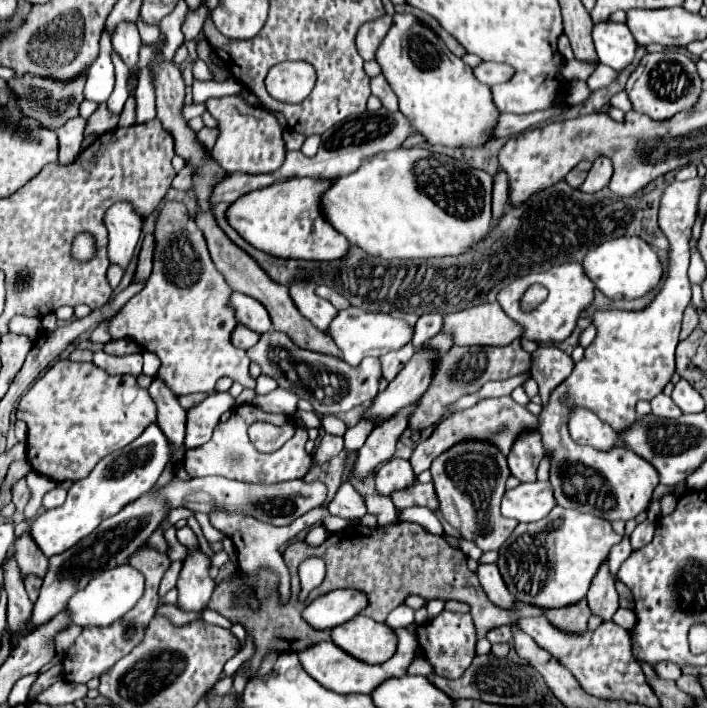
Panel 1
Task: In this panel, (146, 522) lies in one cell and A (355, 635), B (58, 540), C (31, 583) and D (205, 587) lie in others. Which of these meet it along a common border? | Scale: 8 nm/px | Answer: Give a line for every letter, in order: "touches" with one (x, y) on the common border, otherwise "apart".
A: apart
B: touches (101, 523)
C: touches (39, 591)
D: apart

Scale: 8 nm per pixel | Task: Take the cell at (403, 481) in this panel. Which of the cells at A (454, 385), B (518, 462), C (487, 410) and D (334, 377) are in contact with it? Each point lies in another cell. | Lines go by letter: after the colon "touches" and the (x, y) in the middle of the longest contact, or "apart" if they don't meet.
A: apart
B: apart
C: touches (412, 468)
D: apart

